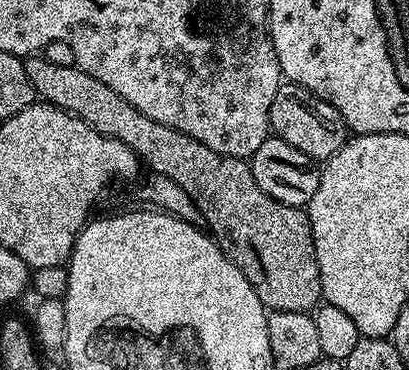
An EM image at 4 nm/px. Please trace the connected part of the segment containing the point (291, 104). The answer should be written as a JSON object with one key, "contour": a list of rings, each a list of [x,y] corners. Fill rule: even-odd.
{"contour":[[[282,83],[275,99],[271,99],[269,128],[272,136],[283,139],[283,143],[291,143],[295,151],[303,151],[303,155],[318,163],[328,161],[347,140],[345,120],[339,111],[311,91],[292,83]]]}

